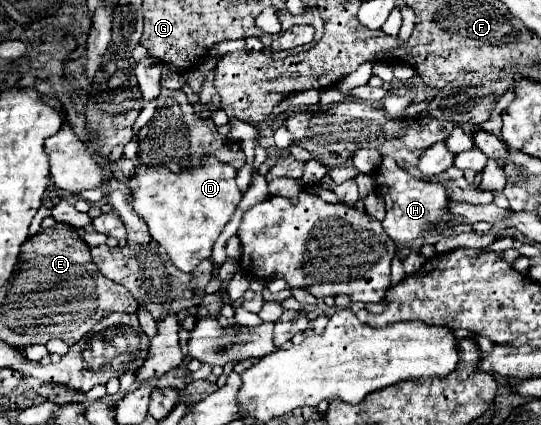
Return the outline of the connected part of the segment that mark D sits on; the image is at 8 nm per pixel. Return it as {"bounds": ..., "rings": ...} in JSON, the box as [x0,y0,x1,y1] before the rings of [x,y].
{"bounds":[131,158,241,272],"rings":[[[209,158],[207,162],[203,162],[201,168],[197,170],[185,170],[185,172],[171,172],[169,168],[141,168],[135,174],[135,180],[131,182],[131,204],[135,208],[135,212],[147,222],[149,226],[149,234],[161,242],[161,246],[165,246],[169,258],[173,260],[173,264],[183,270],[183,272],[191,272],[195,270],[195,266],[211,256],[213,244],[219,238],[223,226],[231,220],[239,200],[241,200],[241,192],[235,184],[235,174],[237,170],[233,170],[231,166],[225,166],[223,162]]]}

